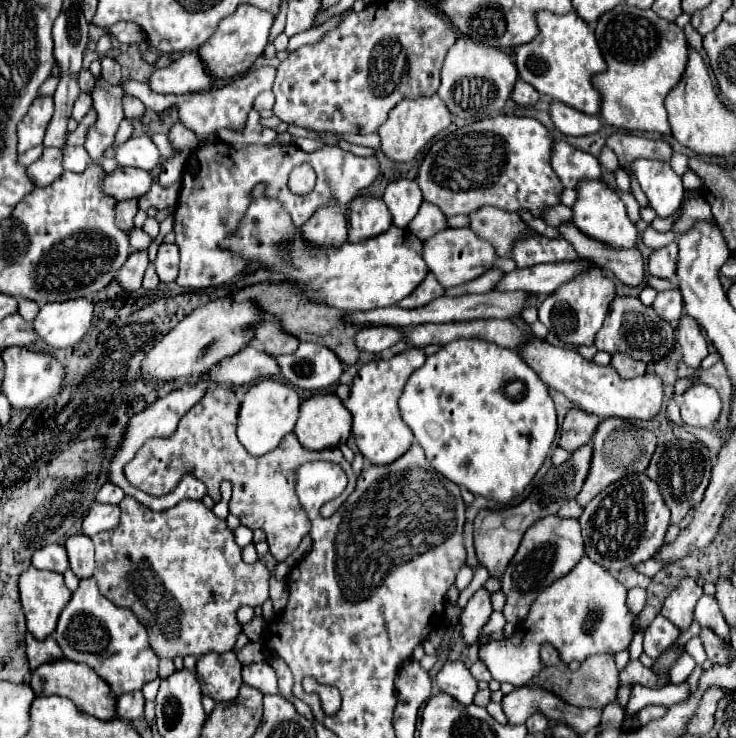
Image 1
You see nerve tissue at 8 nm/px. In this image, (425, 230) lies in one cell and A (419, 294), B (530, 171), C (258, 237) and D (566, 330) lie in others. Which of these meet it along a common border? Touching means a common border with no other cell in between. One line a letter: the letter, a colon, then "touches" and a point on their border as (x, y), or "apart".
A: apart
B: touches (437, 207)
C: touches (414, 235)
D: apart

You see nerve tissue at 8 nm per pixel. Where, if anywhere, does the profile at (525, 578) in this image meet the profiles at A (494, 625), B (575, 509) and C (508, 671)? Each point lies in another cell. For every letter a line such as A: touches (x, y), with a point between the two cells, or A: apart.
A: touches (504, 616)
B: touches (567, 516)
C: touches (550, 584)

